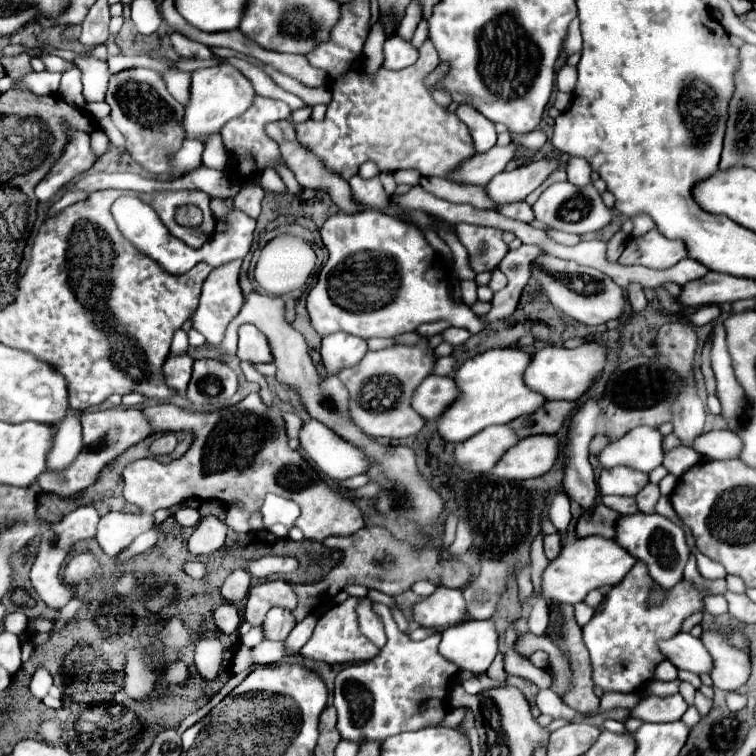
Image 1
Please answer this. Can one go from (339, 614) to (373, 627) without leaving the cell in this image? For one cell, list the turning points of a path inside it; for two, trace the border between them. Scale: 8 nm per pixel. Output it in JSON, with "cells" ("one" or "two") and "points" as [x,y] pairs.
{"cells":"two","points":[[362,599],[362,602],[357,606],[358,623],[360,631],[367,638],[370,638],[370,641],[372,641],[372,643],[375,643],[380,649]]}

